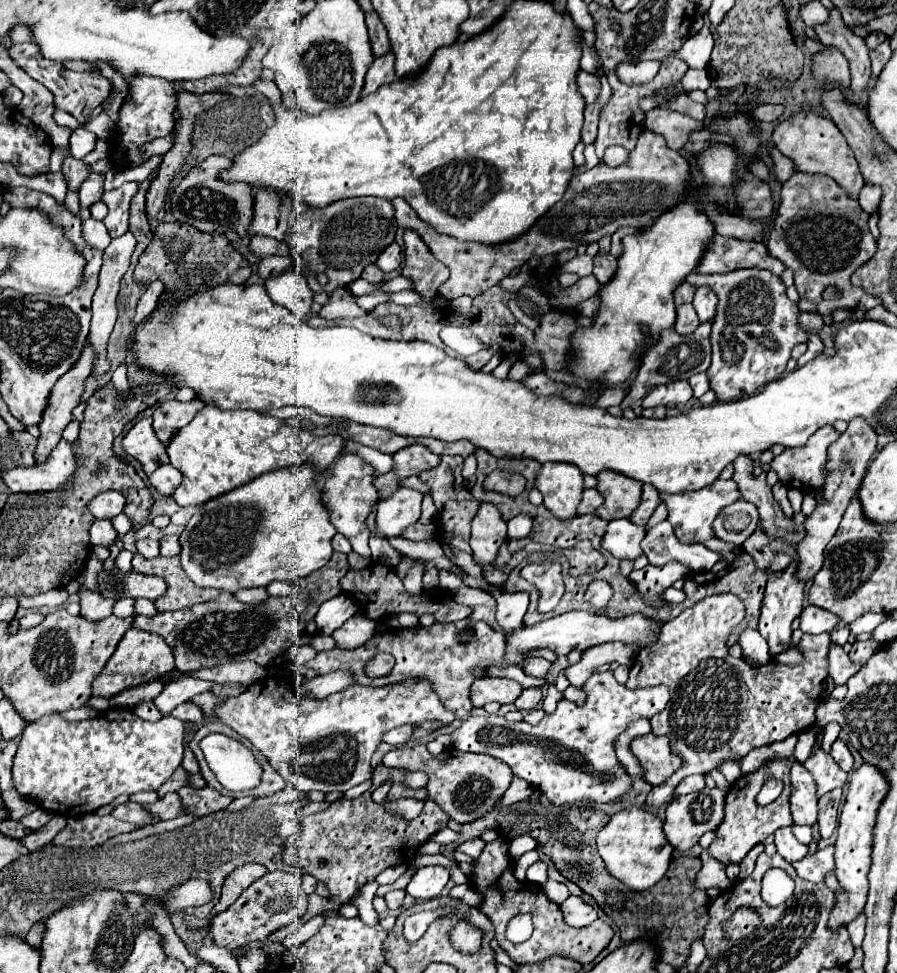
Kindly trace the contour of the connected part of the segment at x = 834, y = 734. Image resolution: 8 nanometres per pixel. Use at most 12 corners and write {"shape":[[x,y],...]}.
{"shape":[[836,722],[825,726],[823,751],[829,753],[841,727]]}

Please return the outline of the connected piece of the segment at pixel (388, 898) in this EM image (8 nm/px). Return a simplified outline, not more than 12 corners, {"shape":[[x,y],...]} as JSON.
{"shape":[[389,891],[385,903],[391,911],[399,909],[405,891]]}

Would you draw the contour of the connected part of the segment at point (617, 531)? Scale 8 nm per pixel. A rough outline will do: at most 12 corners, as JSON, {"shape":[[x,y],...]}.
{"shape":[[629,519],[611,521],[603,549],[617,559],[643,555],[645,527]]}

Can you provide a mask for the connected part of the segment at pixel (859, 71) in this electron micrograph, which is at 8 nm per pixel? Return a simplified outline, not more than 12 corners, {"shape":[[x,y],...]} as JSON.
{"shape":[[839,11],[815,29],[823,45],[849,61],[851,89],[863,91],[871,61],[865,41],[853,35]]}

